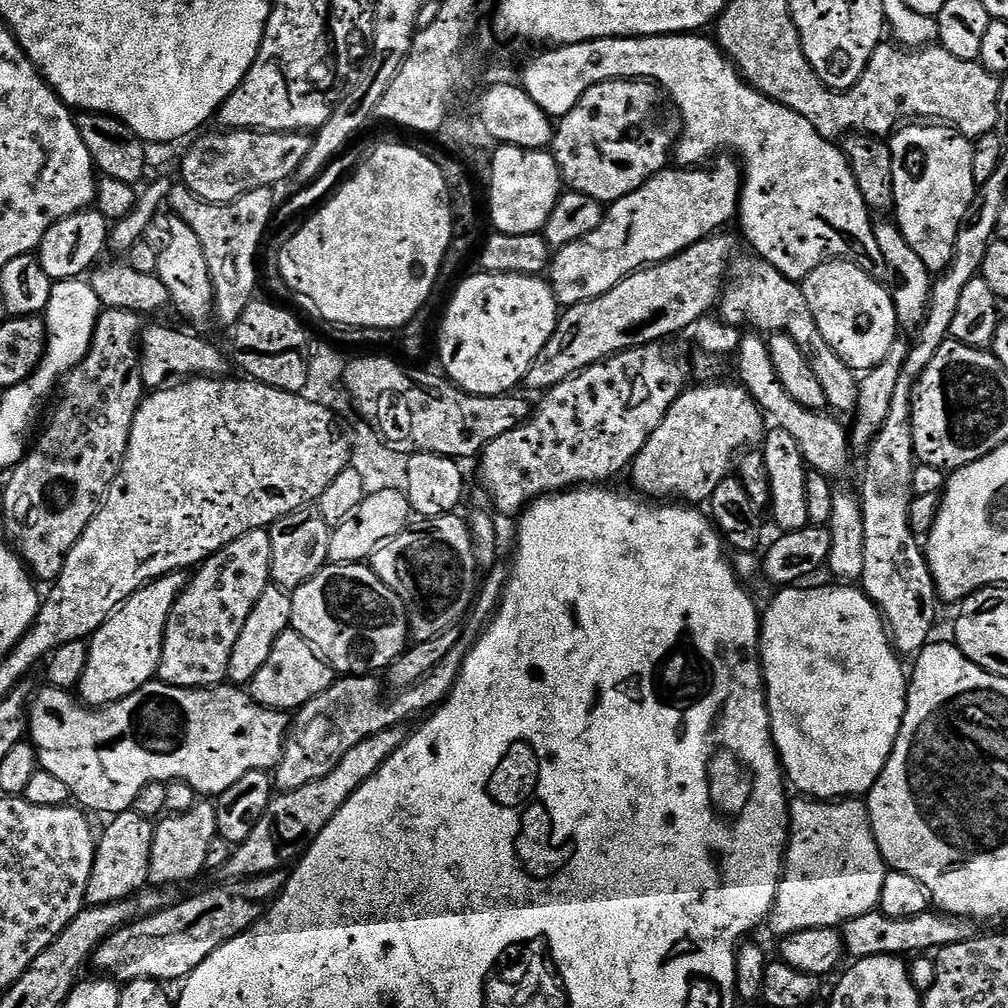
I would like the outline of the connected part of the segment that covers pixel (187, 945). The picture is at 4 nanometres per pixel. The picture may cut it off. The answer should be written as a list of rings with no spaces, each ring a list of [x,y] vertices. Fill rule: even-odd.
[[[283,871],[250,876],[242,880],[224,882],[221,888],[208,888],[197,896],[188,896],[185,900],[169,903],[161,912],[155,912],[149,916],[141,916],[139,920],[133,920],[124,928],[120,928],[114,934],[106,937],[92,952],[91,967],[96,967],[97,973],[103,974],[107,979],[117,982],[129,980],[168,980],[183,981],[199,964],[206,962],[214,950],[218,950],[226,942],[240,936],[257,924],[264,917],[265,912],[271,908],[274,901],[280,897],[284,890],[286,876]]]

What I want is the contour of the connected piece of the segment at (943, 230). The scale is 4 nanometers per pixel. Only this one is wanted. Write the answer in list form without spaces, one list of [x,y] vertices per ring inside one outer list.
[[[908,122],[897,127],[890,143],[894,162],[894,222],[902,230],[906,242],[910,242],[914,254],[926,262],[929,272],[939,274],[947,270],[952,261],[958,230],[978,191],[974,178],[973,141],[955,128],[939,122]]]

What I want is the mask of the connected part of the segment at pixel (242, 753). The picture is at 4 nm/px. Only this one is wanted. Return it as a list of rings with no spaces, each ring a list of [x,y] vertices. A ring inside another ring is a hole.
[[[154,678],[146,686],[134,690],[126,698],[118,702],[108,704],[105,708],[90,708],[81,702],[72,692],[63,692],[61,688],[44,686],[44,689],[37,691],[31,697],[27,707],[26,732],[30,737],[30,743],[36,747],[36,762],[43,771],[54,774],[66,786],[71,799],[75,801],[81,809],[88,812],[99,812],[101,814],[115,814],[117,812],[127,812],[131,809],[134,798],[138,798],[138,790],[147,784],[167,784],[169,782],[179,782],[190,786],[204,798],[215,798],[221,796],[238,778],[242,778],[247,772],[268,772],[275,769],[284,753],[284,741],[288,735],[290,720],[285,713],[276,711],[275,708],[264,708],[252,699],[251,695],[240,686],[217,686],[214,688],[179,688],[164,684],[159,678]]]

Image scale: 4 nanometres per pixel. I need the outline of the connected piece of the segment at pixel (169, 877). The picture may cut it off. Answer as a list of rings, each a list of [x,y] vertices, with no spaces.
[[[197,802],[180,816],[165,815],[154,827],[154,842],[150,846],[149,881],[156,886],[184,884],[206,869],[206,854],[216,837],[216,806],[212,802]]]

